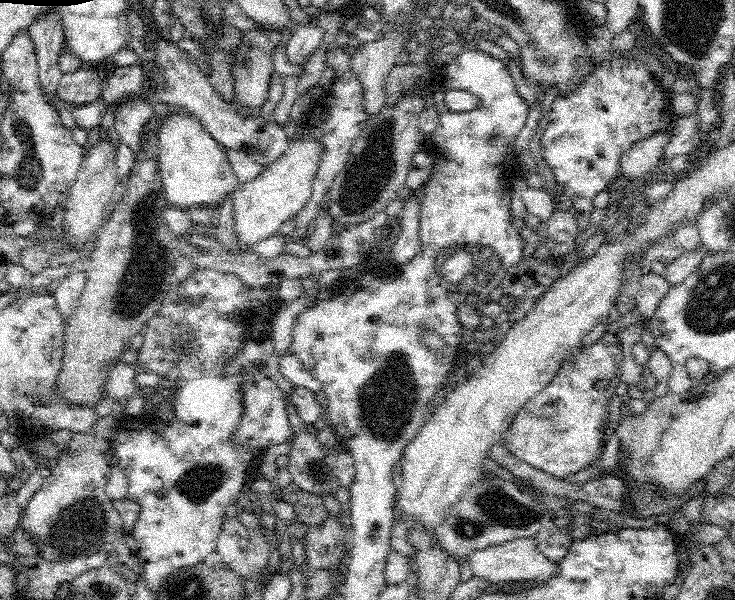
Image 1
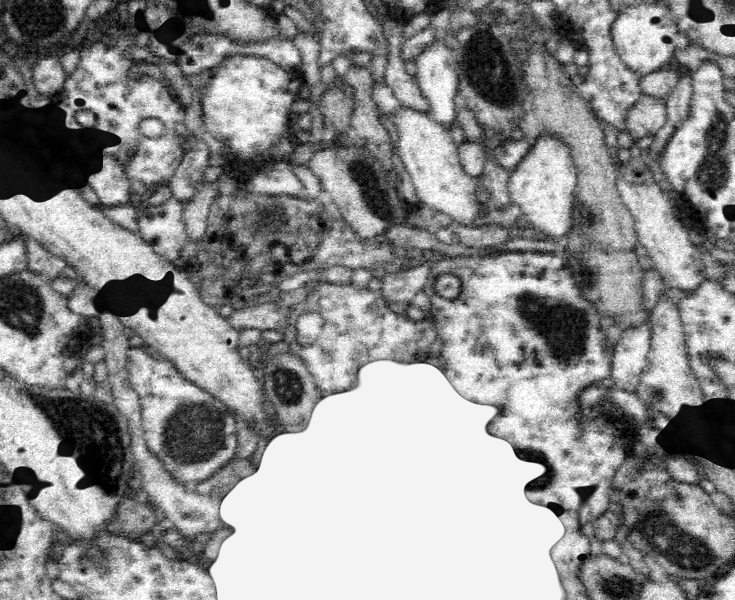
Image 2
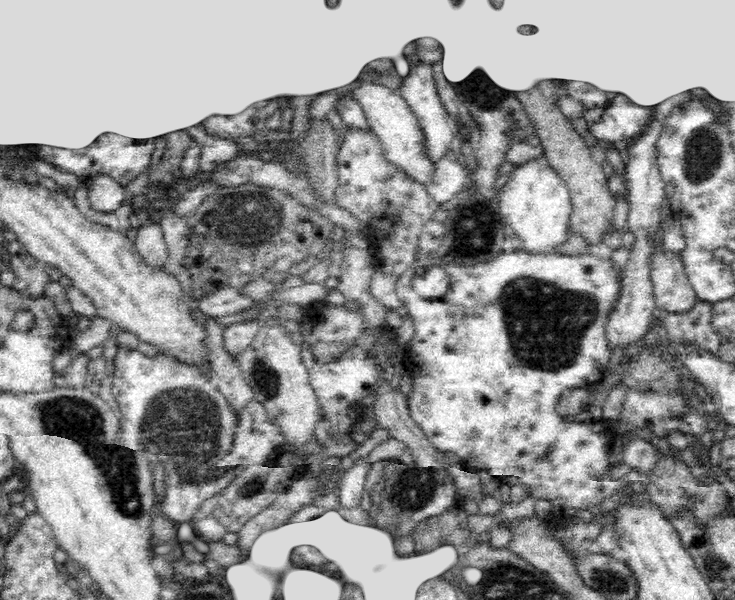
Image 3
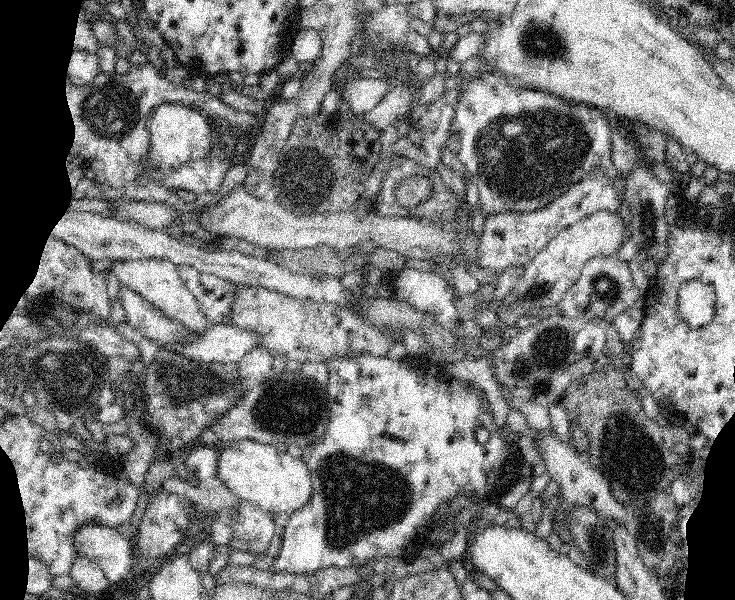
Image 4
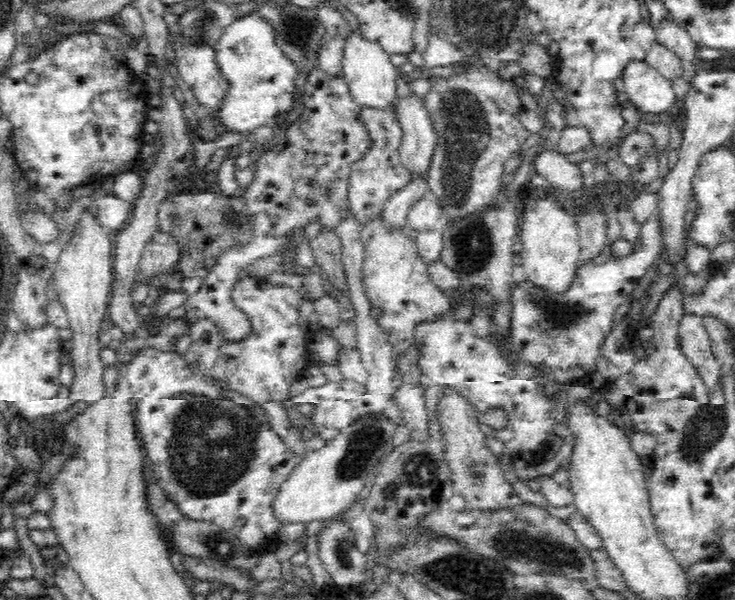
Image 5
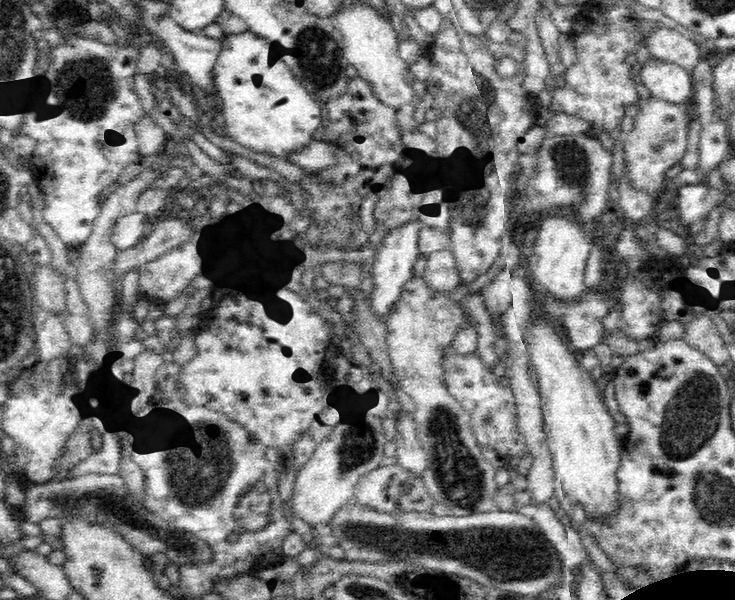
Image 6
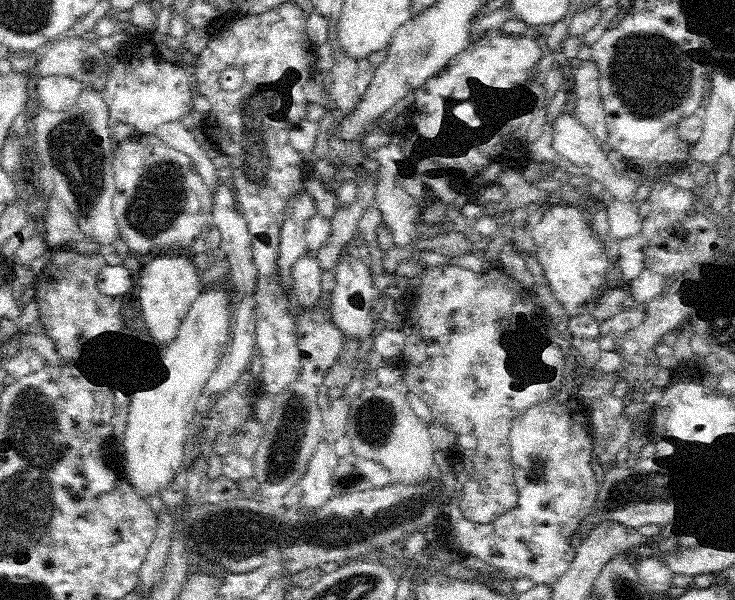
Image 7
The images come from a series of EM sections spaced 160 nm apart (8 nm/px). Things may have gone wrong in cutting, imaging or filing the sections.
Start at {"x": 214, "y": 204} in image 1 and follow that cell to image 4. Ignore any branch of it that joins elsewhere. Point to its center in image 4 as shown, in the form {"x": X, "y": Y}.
{"x": 278, "y": 483}

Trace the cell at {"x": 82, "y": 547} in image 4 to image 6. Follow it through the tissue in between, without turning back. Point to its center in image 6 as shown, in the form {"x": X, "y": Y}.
{"x": 666, "y": 81}

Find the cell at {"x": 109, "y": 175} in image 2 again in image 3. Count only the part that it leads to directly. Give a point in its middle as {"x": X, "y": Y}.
{"x": 106, "y": 196}

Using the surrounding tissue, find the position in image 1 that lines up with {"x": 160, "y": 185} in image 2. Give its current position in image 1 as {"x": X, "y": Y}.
{"x": 574, "y": 185}

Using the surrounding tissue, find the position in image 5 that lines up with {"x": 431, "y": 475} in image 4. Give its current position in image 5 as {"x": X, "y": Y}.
{"x": 544, "y": 392}

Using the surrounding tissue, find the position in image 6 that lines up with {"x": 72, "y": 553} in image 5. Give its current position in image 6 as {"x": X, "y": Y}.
{"x": 60, "y": 565}

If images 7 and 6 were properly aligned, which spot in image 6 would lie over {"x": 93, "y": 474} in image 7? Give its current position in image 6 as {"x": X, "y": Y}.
{"x": 639, "y": 461}

